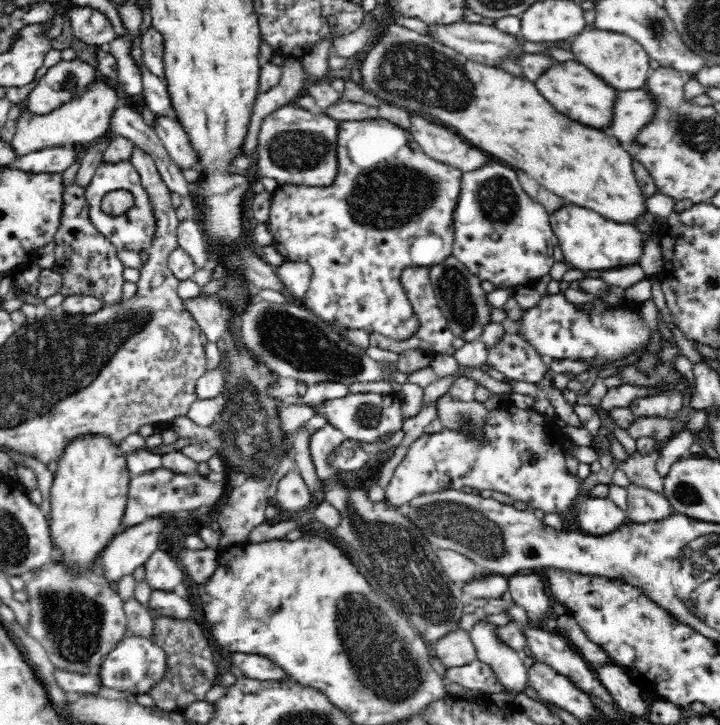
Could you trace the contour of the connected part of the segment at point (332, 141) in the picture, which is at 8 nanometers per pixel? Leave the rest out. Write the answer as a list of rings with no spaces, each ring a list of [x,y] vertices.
[[[293,104],[285,105],[262,119],[257,136],[256,172],[261,178],[272,178],[278,185],[330,186],[337,175],[337,129],[336,119],[312,112]]]

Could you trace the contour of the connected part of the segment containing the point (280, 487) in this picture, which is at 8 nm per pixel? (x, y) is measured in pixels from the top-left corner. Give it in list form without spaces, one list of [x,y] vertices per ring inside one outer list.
[[[300,470],[286,472],[276,484],[277,502],[279,509],[298,512],[311,501],[311,493],[306,480],[302,478]]]

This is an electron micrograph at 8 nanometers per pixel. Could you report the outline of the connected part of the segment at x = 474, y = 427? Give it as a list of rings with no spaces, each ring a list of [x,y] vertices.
[[[445,392],[435,402],[436,416],[442,431],[452,431],[460,437],[468,437],[482,445],[489,440],[487,436],[490,410],[480,400],[464,401]]]

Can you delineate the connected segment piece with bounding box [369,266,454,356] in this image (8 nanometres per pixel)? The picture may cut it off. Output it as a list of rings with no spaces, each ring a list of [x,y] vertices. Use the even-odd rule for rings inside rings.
[[[414,267],[406,268],[402,272],[400,282],[406,291],[407,297],[413,306],[415,315],[417,316],[419,325],[417,331],[412,333],[407,339],[390,339],[383,338],[377,333],[369,335],[369,345],[378,346],[382,350],[390,350],[394,354],[400,354],[410,348],[418,348],[425,351],[429,356],[444,353],[446,348],[451,346],[454,333],[449,329],[447,320],[444,318],[440,307],[438,306],[438,299],[432,286],[432,279],[430,279],[430,269],[428,267]]]

